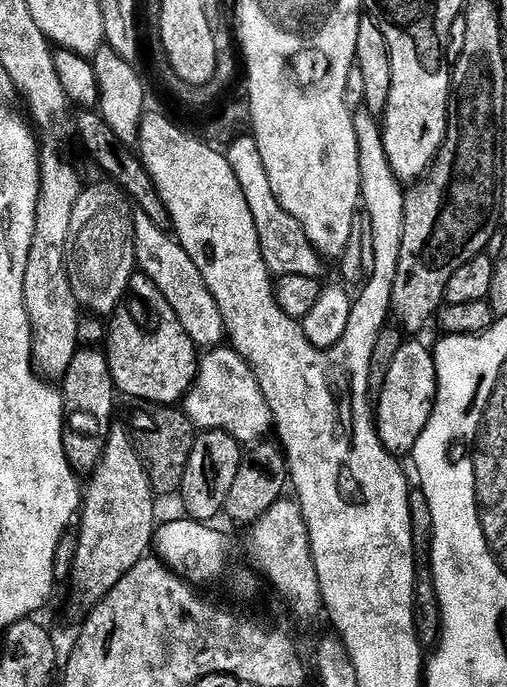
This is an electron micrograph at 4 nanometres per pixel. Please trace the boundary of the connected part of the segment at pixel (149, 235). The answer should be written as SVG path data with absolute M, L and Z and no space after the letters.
M151 226L137 227L136 263L139 271L144 271L148 275L145 277L164 295L166 302L170 302L174 314L178 314L178 322L182 322L182 330L190 334L193 342L198 346L216 346L220 339L225 339L224 319L218 310L218 302L214 302L208 286L202 282L202 274L198 274L198 266L190 262L190 254L186 254L175 235Z

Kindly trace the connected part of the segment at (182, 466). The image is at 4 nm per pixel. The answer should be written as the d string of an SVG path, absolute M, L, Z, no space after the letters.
M145 403L126 423L126 431L132 439L132 451L138 454L148 475L148 481L157 497L175 497L186 474L186 462L190 462L190 450L194 446L198 429L185 412L176 406Z

